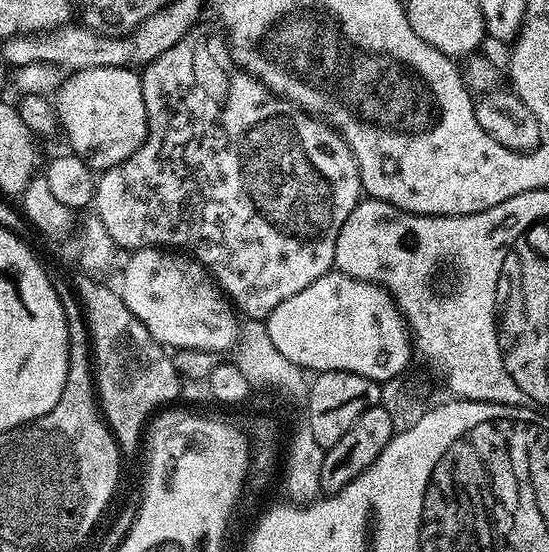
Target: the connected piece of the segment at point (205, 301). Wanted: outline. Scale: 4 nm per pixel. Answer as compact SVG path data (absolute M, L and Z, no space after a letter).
M140 247L127 256L124 276L118 282L120 296L130 305L130 313L146 325L157 341L168 349L202 349L213 353L231 352L242 330L236 324L238 311L216 286L197 259L176 249Z

